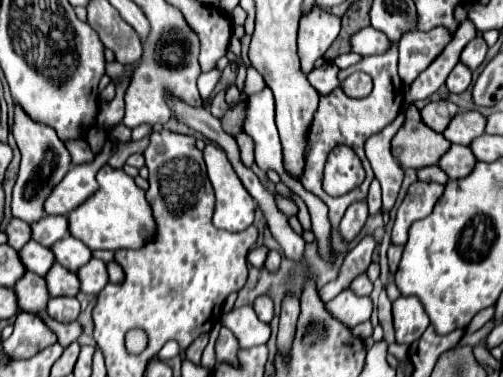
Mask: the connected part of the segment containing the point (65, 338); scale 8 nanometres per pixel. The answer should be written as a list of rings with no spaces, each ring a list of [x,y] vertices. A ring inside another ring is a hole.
[[[43,312],[41,316],[45,316],[45,320],[49,320],[49,324],[53,324],[53,328],[55,328],[55,332],[57,332],[57,336],[59,336],[59,344],[65,346],[65,348],[67,348],[69,342],[75,342],[75,340],[83,334],[83,326],[81,326],[79,322],[61,324],[61,322],[53,320],[53,318],[49,318],[45,312]]]

